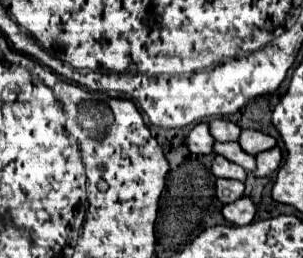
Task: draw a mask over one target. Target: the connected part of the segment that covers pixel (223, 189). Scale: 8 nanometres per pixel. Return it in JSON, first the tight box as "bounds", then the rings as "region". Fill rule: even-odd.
{"bounds":[215,179,245,203],"region":[[[217,179],[215,181],[215,195],[221,203],[233,203],[243,195],[245,185],[241,181],[231,181],[231,179]]]}

